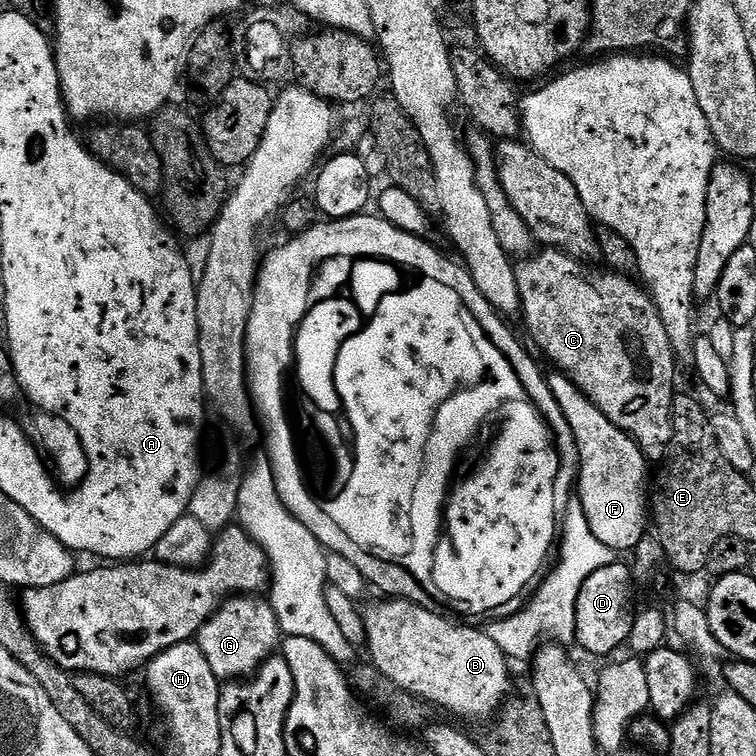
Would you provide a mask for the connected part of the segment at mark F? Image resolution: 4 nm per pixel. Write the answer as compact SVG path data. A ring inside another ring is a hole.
M559 370L547 373L550 390L554 394L566 420L575 436L575 453L580 458L580 472L578 474L578 498L583 504L583 512L590 522L590 528L597 535L603 545L610 546L613 552L631 553L645 538L650 528L650 472L649 461L641 448L632 439L618 428L596 406L592 400L586 398L567 375Z

